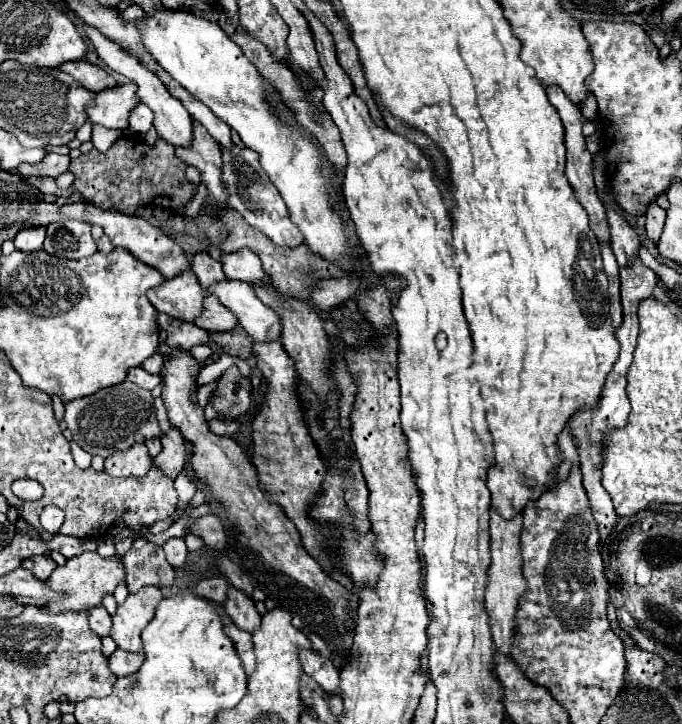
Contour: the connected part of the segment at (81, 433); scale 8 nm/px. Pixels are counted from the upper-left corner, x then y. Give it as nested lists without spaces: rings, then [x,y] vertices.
[[[122,381],[118,385],[100,389],[94,395],[74,399],[66,405],[64,421],[68,425],[68,431],[72,433],[72,439],[92,455],[108,457],[114,451],[124,451],[132,443],[140,443],[152,437],[160,437],[160,425],[156,419],[154,399],[150,391],[138,387],[132,381]]]

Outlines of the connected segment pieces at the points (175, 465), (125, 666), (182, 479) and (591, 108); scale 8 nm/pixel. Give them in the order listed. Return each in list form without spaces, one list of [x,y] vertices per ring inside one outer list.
[[[170,425],[170,431],[162,435],[162,451],[158,453],[154,463],[160,469],[164,469],[164,473],[170,475],[172,479],[184,469],[186,445],[184,445],[184,437],[180,435],[180,429],[176,429],[174,425]]]
[[[116,649],[108,661],[110,661],[110,671],[116,677],[126,677],[126,675],[136,673],[142,667],[144,653],[128,653],[128,651]]]
[[[182,471],[174,480],[174,487],[178,491],[177,510],[183,510],[188,507],[190,499],[196,493],[196,481],[192,475],[188,475],[186,471]]]
[[[588,93],[586,97],[588,97],[588,99],[584,99],[584,101],[582,101],[582,107],[580,107],[580,109],[582,109],[582,115],[584,115],[586,119],[596,119],[596,117],[598,117],[598,113],[596,113],[596,111],[598,111],[596,99],[594,99],[590,93]]]

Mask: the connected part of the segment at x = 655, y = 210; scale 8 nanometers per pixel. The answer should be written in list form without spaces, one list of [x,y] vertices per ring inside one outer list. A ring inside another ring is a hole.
[[[650,203],[646,209],[646,233],[654,243],[658,241],[658,237],[662,233],[664,219],[666,219],[666,211],[662,207],[658,207],[656,203]]]

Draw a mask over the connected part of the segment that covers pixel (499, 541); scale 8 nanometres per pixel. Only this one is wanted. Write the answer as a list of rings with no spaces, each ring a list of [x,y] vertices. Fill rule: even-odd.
[[[490,509],[490,567],[488,567],[488,583],[486,583],[486,613],[490,619],[490,631],[492,639],[496,643],[496,649],[500,653],[510,655],[510,643],[512,643],[512,627],[514,627],[514,611],[520,595],[526,591],[524,577],[520,575],[520,553],[518,553],[518,537],[522,527],[522,515],[514,515],[512,519],[504,519],[496,513],[496,509]]]

